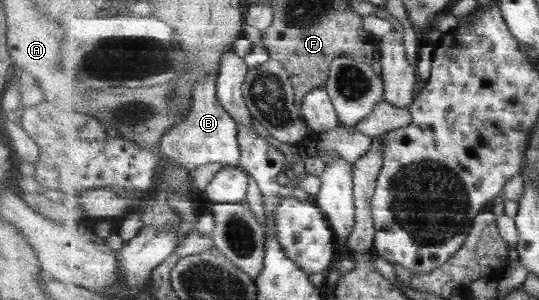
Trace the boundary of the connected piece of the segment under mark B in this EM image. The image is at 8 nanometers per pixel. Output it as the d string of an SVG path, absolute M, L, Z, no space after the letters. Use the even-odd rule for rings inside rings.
M209 75L197 83L193 106L185 120L178 123L161 139L160 150L172 160L184 164L190 171L206 163L221 163L224 167L238 167L241 162L241 143L237 121L222 107L217 96L217 75Z

